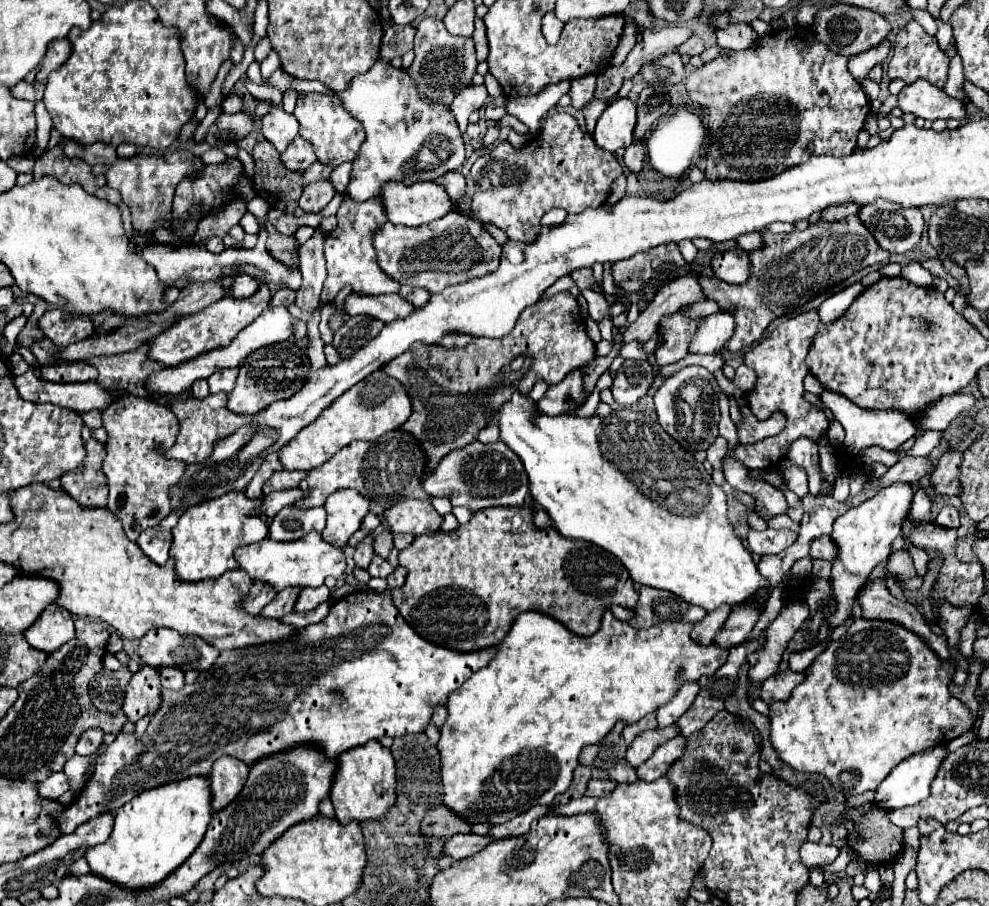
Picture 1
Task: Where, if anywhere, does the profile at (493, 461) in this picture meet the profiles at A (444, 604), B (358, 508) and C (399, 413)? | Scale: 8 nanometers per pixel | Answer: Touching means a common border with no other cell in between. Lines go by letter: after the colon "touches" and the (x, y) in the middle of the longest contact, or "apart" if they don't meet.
A: touches (501, 506)
B: apart
C: apart

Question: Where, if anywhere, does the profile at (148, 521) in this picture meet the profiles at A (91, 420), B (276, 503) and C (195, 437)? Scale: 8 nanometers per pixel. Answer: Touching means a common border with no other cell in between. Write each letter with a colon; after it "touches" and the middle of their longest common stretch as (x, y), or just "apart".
A: touches (101, 418)
B: apart
C: touches (175, 439)

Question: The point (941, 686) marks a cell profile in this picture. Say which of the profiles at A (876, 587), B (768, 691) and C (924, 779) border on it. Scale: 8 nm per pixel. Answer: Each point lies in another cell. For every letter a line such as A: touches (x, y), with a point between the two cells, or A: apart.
A: touches (919, 637)
B: touches (791, 691)
C: touches (905, 759)

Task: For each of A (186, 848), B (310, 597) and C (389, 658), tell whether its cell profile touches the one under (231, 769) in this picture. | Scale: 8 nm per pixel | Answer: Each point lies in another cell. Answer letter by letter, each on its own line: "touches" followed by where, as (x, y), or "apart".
A: touches (210, 795)
B: apart
C: touches (228, 755)

